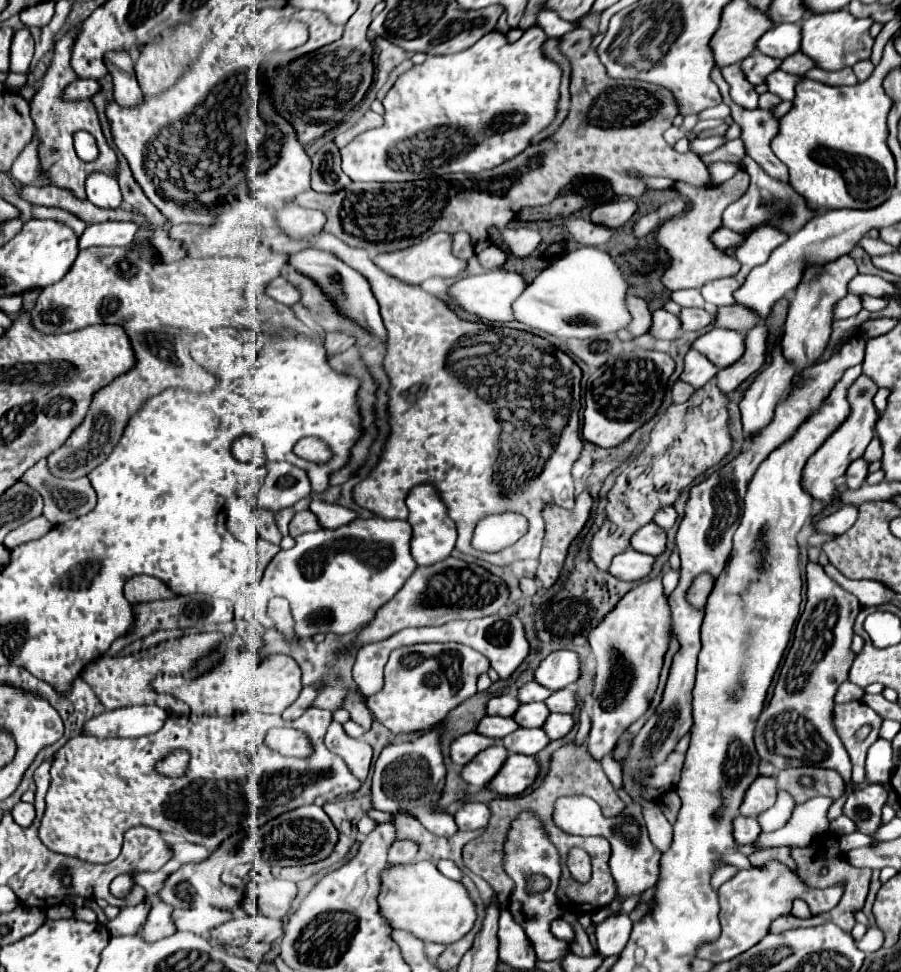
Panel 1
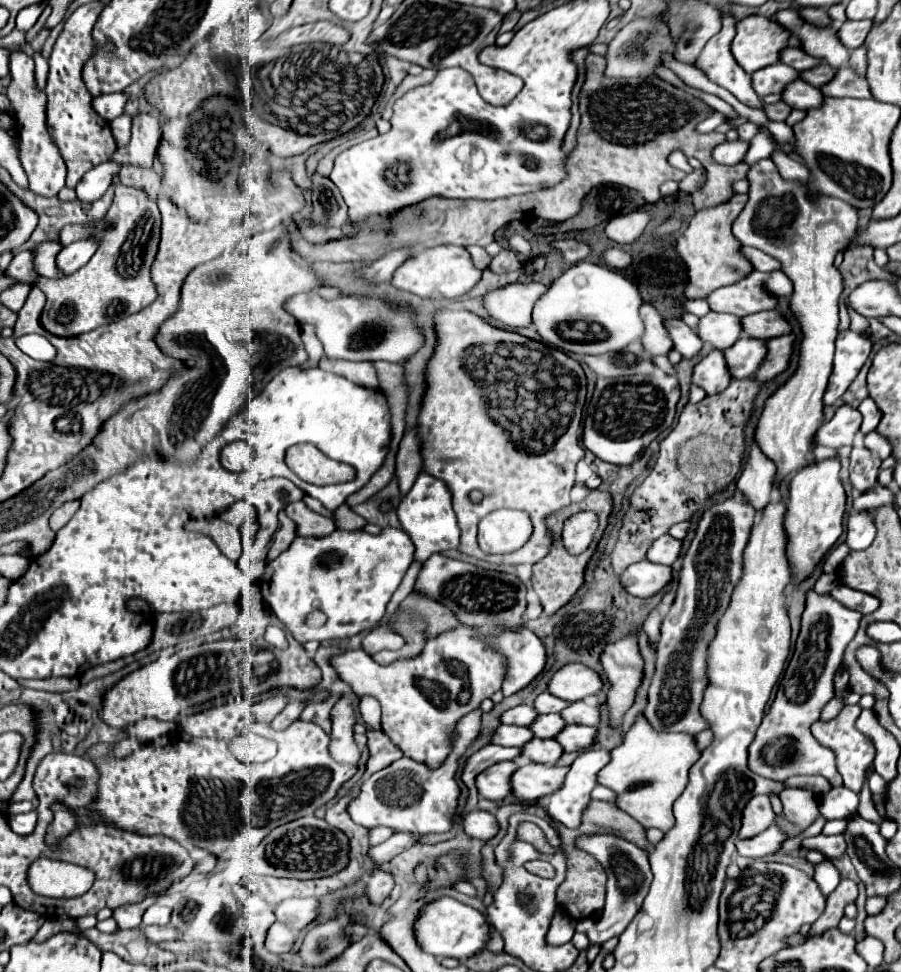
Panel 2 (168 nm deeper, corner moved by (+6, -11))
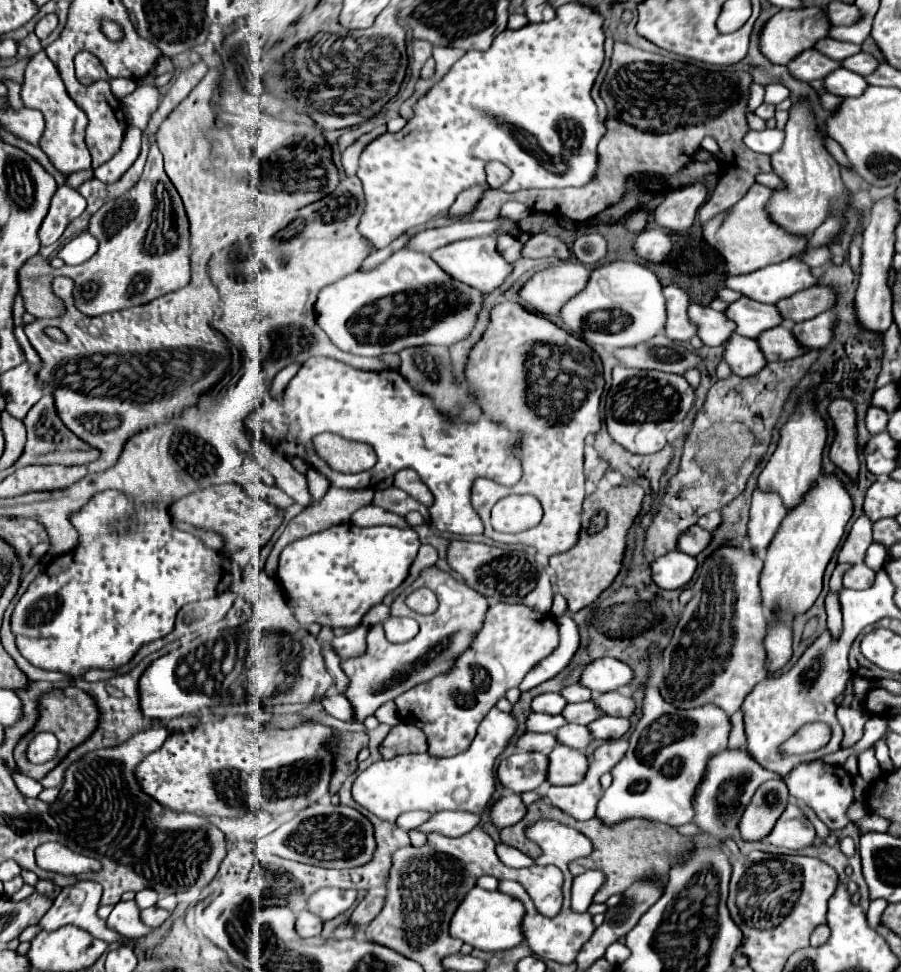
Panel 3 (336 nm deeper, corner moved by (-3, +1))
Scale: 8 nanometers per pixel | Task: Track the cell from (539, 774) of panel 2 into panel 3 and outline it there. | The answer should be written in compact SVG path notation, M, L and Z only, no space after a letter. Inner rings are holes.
M558 745L548 755L546 781L550 785L574 785L584 779L586 769L588 769L588 759L584 753Z

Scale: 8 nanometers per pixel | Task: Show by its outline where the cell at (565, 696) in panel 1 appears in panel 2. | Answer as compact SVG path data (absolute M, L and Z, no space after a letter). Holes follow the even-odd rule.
M583 701L571 703L567 709L561 711L561 717L563 717L567 723L573 723L573 725L591 725L591 727L597 727L599 721L601 721L599 707L587 705L587 703L583 703Z

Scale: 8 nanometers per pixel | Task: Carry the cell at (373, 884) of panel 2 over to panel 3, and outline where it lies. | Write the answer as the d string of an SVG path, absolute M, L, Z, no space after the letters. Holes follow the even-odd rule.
M366 895L366 897L358 903L358 907L354 909L354 913L352 913L350 919L352 919L356 925L368 925L368 923L382 911L382 903L384 903L384 899Z

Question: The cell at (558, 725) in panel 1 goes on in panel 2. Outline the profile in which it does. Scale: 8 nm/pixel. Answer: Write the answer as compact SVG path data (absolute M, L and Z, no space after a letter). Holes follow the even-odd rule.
M567 725L565 731L561 731L561 735L557 735L557 741L565 747L565 751L587 749L597 741L597 729L583 727L583 725Z

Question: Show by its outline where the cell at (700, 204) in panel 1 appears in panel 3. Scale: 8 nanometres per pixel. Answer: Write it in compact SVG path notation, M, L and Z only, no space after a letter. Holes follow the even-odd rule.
M754 183L754 187L750 187L750 191L734 207L730 207L730 211L714 215L714 219L702 225L702 239L706 239L706 243L710 243L726 261L726 275L752 273L766 265L790 259L792 255L800 253L806 247L806 239L794 237L780 229L778 225L770 223L764 211L770 193L772 193L770 187Z

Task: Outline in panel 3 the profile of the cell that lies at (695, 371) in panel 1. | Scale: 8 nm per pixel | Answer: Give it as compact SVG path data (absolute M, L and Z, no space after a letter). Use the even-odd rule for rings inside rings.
M736 333L726 341L722 359L730 365L730 371L738 377L750 377L766 365L766 359L758 349L756 341L740 337Z

